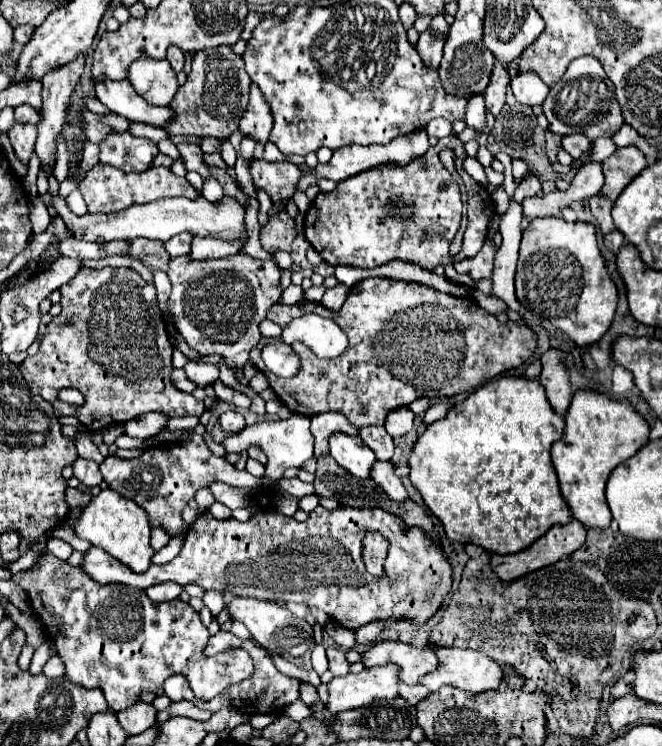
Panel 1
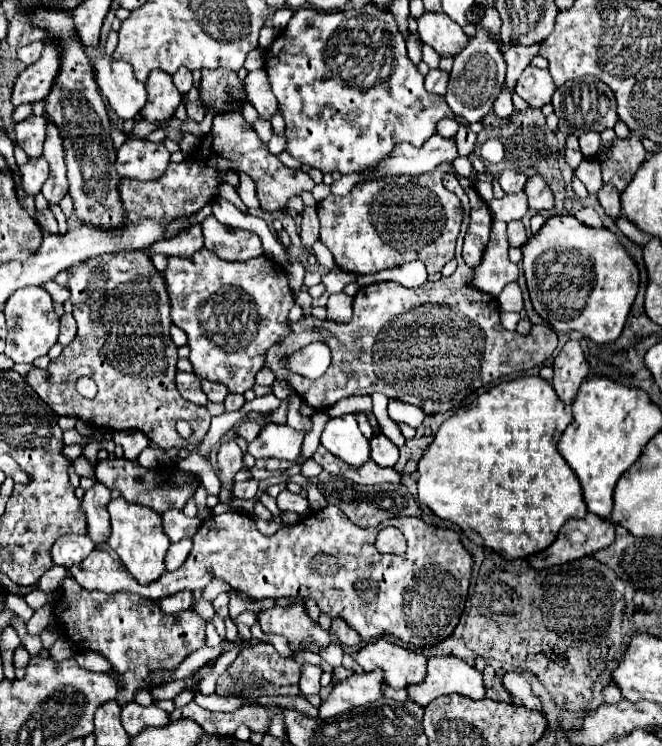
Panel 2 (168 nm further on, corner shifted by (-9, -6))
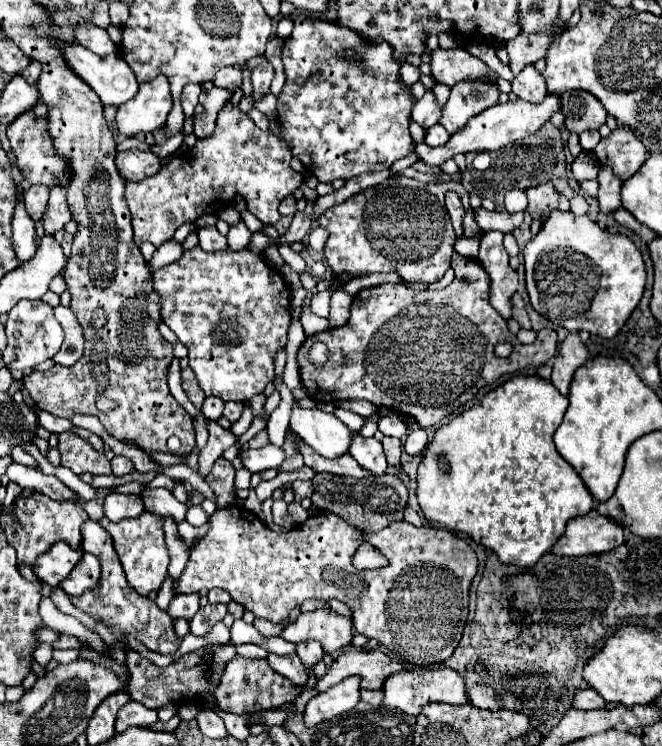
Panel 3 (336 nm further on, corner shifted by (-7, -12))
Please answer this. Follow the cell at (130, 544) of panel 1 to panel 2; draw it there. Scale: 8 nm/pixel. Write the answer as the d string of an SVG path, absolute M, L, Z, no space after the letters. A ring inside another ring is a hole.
M115 498L107 504L107 512L111 516L111 534L107 538L107 546L117 552L127 570L141 582L149 584L165 572L165 556L171 546L169 538L161 528L161 516L151 508L131 504L125 498Z

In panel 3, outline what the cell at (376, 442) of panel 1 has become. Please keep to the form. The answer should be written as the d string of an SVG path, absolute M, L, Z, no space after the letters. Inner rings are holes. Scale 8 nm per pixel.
M353 432L349 454L359 462L361 468L369 470L375 476L377 474L381 476L387 468L387 460L385 460L385 452L383 452L381 442L375 438L363 438L361 432Z

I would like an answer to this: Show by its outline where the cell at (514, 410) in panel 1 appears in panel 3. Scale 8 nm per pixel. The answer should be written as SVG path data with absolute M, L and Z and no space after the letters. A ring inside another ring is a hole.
M513 376L469 410L439 426L417 468L417 500L423 516L449 530L469 534L475 542L493 550L505 564L533 566L563 536L569 518L585 516L595 504L583 480L553 444L553 432L559 428L565 410L567 396L557 392L549 380Z

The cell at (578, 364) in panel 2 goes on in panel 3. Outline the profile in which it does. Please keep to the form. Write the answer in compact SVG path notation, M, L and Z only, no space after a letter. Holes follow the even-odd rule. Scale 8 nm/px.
M569 334L559 348L559 354L555 356L553 362L553 374L551 374L551 384L563 394L569 394L569 384L571 378L575 374L575 370L585 364L585 360L589 358L587 346L583 344L583 340L579 338L579 334Z

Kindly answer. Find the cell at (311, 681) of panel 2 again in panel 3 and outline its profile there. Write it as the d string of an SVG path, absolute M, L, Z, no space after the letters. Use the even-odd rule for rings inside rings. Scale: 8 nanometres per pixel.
M269 654L267 662L269 662L271 670L293 680L295 684L307 684L307 672L305 672L305 666L301 664L301 660L297 660L297 654L289 654L289 656Z

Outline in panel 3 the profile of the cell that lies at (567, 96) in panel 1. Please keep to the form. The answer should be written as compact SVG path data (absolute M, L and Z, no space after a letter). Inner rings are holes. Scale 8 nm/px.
M585 90L561 94L561 112L565 114L565 128L575 134L581 134L589 128L599 128L607 118L603 104Z

